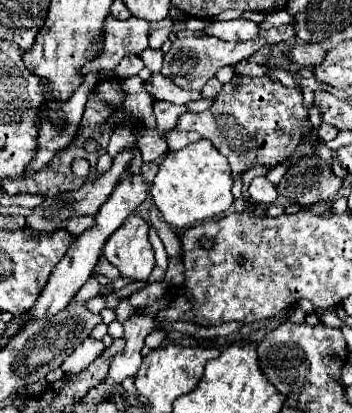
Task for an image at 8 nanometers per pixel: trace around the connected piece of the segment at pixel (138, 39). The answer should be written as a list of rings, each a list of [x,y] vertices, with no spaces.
[[[114,16],[106,18],[104,32],[104,50],[82,68],[82,74],[114,70],[126,54],[140,54],[148,46],[148,22],[140,18],[116,20]]]

